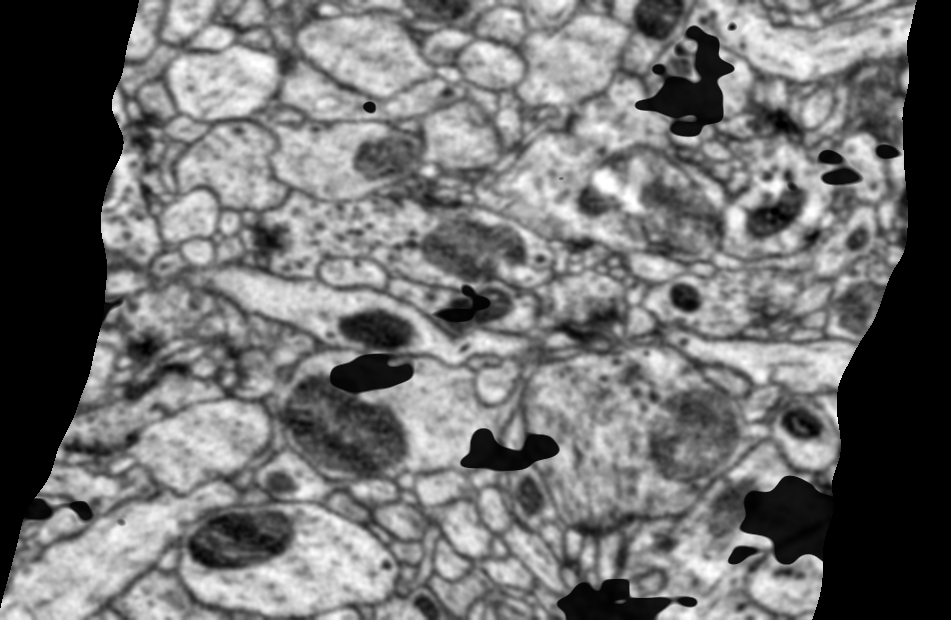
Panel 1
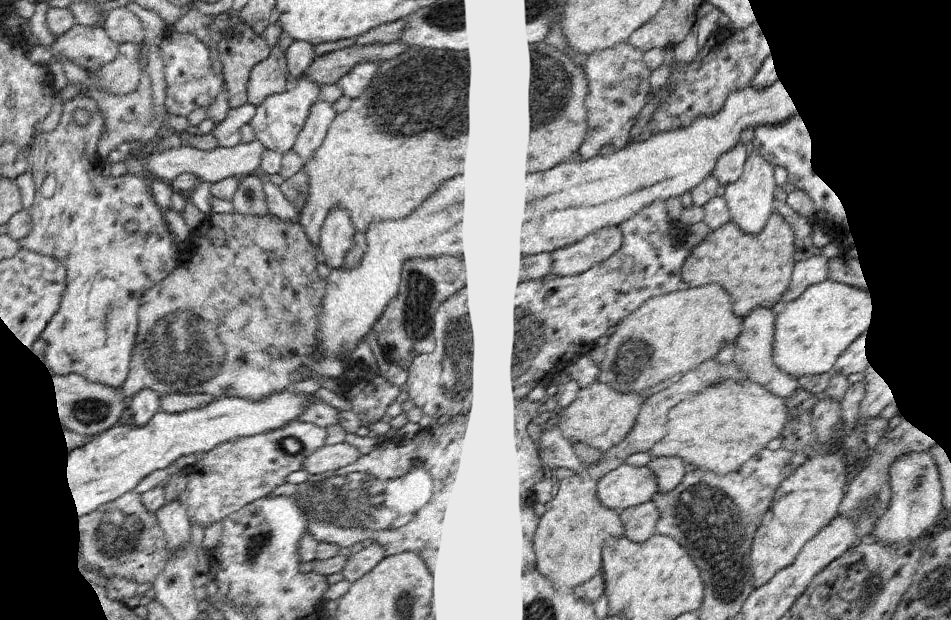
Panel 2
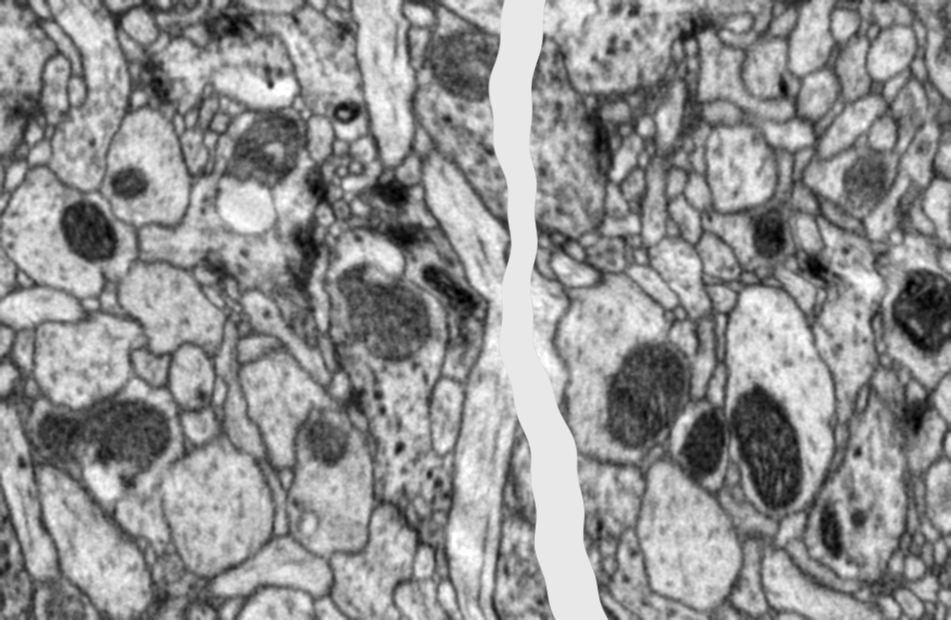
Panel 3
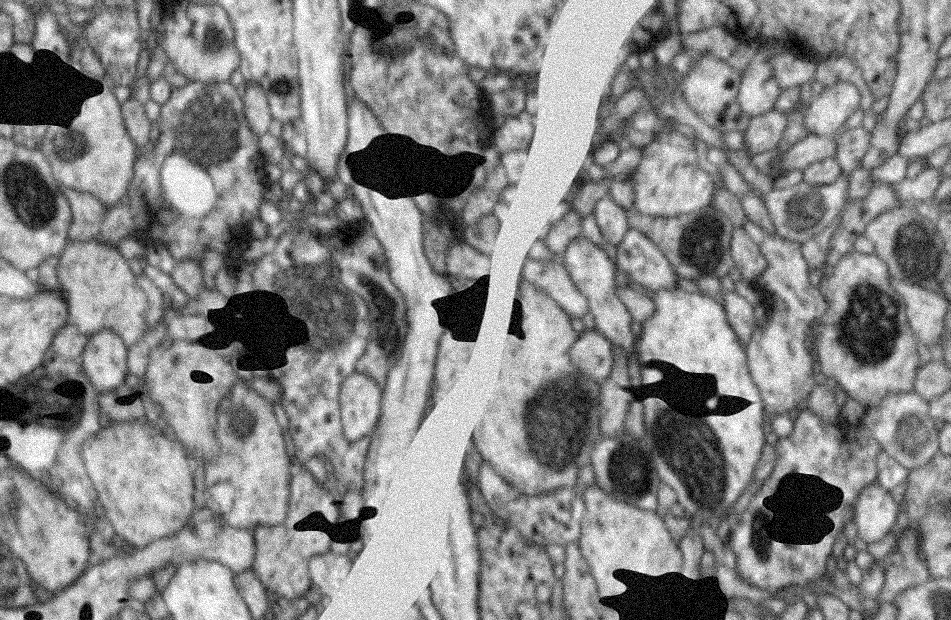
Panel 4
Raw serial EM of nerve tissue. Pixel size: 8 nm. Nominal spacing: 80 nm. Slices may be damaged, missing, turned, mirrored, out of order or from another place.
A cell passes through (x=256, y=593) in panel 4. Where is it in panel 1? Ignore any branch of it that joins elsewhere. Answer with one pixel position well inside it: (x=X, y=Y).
(x=180, y=127)

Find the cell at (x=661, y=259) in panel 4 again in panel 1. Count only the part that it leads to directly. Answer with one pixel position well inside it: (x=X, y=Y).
(x=446, y=562)

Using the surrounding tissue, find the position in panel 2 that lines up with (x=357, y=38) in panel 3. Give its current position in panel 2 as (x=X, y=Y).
(x=194, y=457)

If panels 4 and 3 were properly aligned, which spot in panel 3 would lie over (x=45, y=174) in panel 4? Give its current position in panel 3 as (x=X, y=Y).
(x=102, y=213)

